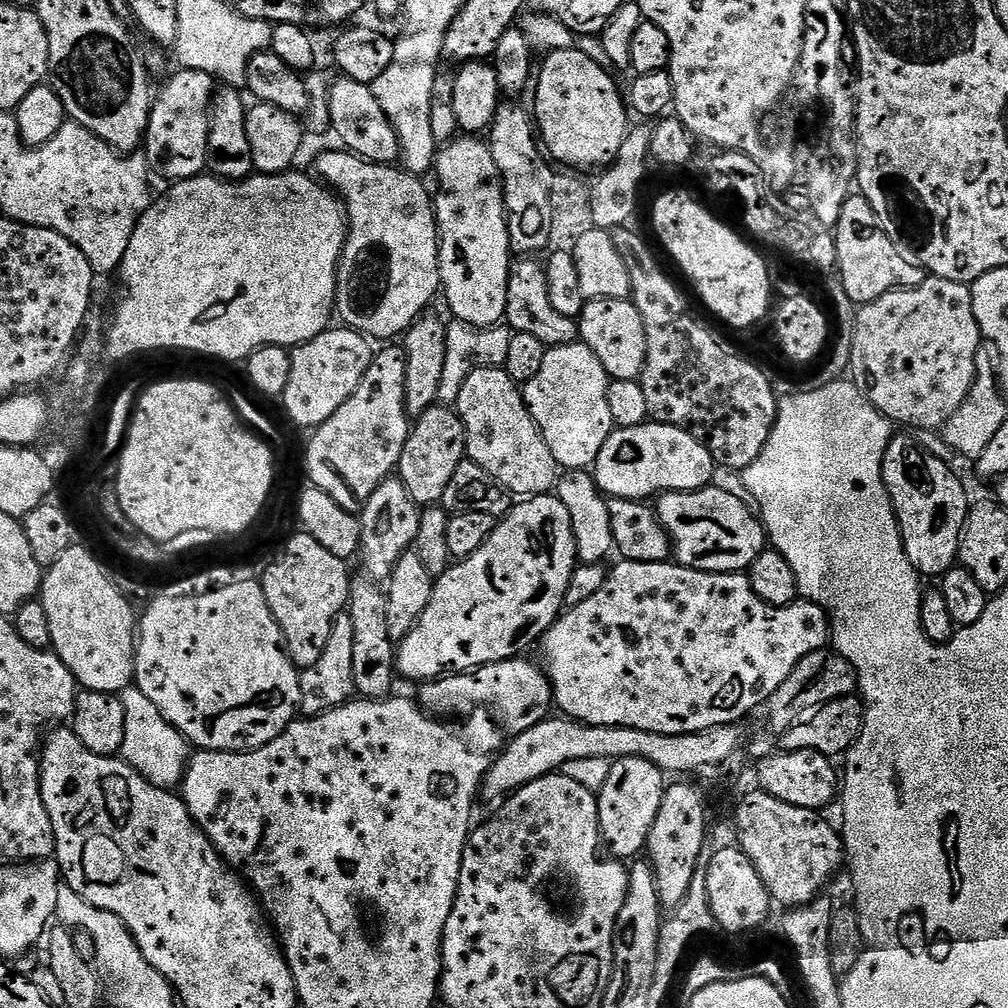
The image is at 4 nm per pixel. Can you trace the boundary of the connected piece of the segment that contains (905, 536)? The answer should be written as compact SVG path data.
M900 434L893 435L884 455L884 485L900 527L904 552L924 578L940 578L957 567L960 535L970 507L963 482L940 460L937 453L922 447L919 439Z

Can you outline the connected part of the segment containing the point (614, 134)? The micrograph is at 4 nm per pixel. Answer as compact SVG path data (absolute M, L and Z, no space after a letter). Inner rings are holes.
M579 47L549 52L543 60L544 65L541 68L539 65L538 75L534 80L534 88L536 84L534 124L547 155L557 165L565 164L568 168L596 168L595 170L607 168L616 161L618 150L622 150L622 142L630 131L630 123L628 124L630 112L626 107L622 88L616 85L615 78L611 76L613 73L609 69L598 66L594 58L586 58L586 54Z

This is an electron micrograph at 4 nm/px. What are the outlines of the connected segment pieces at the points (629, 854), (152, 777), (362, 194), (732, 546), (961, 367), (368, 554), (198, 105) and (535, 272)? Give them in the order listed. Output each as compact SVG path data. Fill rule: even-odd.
M622 758L612 764L606 782L601 786L597 795L598 818L600 819L600 838L613 857L621 862L632 862L636 856L648 847L648 835L654 826L654 818L658 818L658 806L662 806L666 776L654 766L654 762L646 762L646 758Z
M129 686L119 693L119 697L126 714L126 738L120 747L124 763L148 783L159 788L175 789L183 781L184 772L188 769L188 740L174 726L170 726L166 718L162 718L158 706L154 706L154 702L150 702L150 698L146 698L139 688Z
M339 150L340 152L324 152L316 160L315 175L327 187L335 190L347 213L348 213L348 237L344 243L344 249L340 255L338 262L338 270L336 271L336 307L334 309L337 317L341 316L343 323L354 329L356 332L363 332L365 336L373 341L392 342L395 338L403 337L405 331L409 328L414 320L419 320L425 315L428 303L441 291L440 283L440 234L436 226L436 210L434 207L434 196L423 183L421 177L414 176L410 172L405 172L403 167L393 166L390 164L375 164L369 160L364 160L360 156L356 156L353 152L347 150Z
M709 486L697 492L666 492L655 501L654 507L672 540L675 563L683 568L744 574L766 547L766 533L759 515L721 488Z
M928 276L914 288L887 292L882 298L863 305L857 311L850 379L857 390L893 425L905 424L915 430L940 430L952 417L954 410L962 406L966 394L970 394L980 347L982 337L974 318L971 287L950 282L946 278Z
M398 478L383 480L378 490L370 494L359 513L362 538L358 560L364 563L363 575L377 582L389 580L398 558L402 558L402 554L415 545L420 529L421 511L421 505L416 504L414 498L410 498L406 486Z
M186 66L179 69L164 85L159 85L152 101L152 113L148 119L148 131L144 134L142 151L148 158L148 167L167 182L189 180L201 175L208 162L208 135L210 134L210 114L212 113L212 97L218 91L217 81L212 73L202 70L190 70Z
M516 258L512 261L512 269L508 275L506 286L506 310L504 320L513 332L534 334L549 348L574 344L580 340L580 326L576 320L566 318L554 310L550 303L550 290L546 287L546 270L536 258Z

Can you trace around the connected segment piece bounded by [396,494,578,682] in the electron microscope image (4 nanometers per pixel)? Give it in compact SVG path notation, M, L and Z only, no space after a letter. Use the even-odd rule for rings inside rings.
M555 494L524 498L513 503L511 510L497 523L496 529L492 531L490 538L486 538L486 542L481 548L474 550L474 554L470 554L470 558L453 563L441 576L435 577L432 593L430 594L430 603L426 606L426 610L422 610L422 618L418 618L416 625L410 630L410 634L406 634L406 638L399 641L396 650L397 673L403 679L405 676L408 680L427 682L429 680L439 680L442 676L470 672L473 668L481 668L487 664L497 664L503 660L517 659L521 654L527 653L524 651L532 643L533 647L543 637L544 633L548 631L548 627L555 620L560 619L562 609L565 607L564 595L567 593L572 572L575 571L577 565L576 543L570 526L570 514L566 514L566 506L562 506L562 502Z

